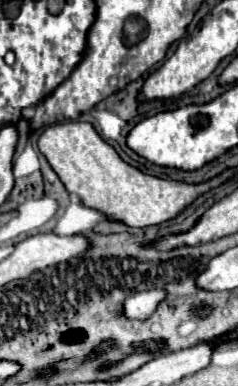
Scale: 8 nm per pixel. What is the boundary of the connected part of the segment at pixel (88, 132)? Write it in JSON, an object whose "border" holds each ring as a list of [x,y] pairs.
{"border":[[[68,121],[46,127],[40,133],[38,147],[56,171],[56,175],[66,185],[68,193],[80,195],[80,199],[88,207],[106,213],[110,219],[120,219],[130,227],[148,227],[164,223],[176,217],[200,193],[206,193],[216,185],[216,177],[198,185],[190,185],[184,181],[144,175],[136,167],[124,163],[114,151],[114,147],[108,145],[90,123],[82,121]]]}

